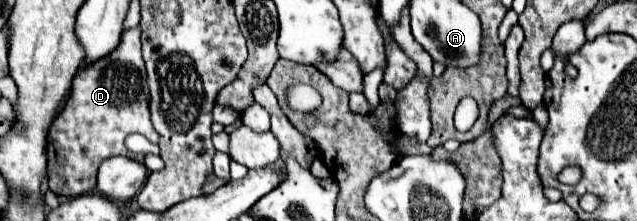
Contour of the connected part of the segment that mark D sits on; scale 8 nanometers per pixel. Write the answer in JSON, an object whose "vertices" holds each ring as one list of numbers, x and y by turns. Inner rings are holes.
{"vertices":[[139,27,125,31,119,47,109,57,103,57,101,61,79,69,79,73,73,79,69,101,49,129,47,137,49,189,65,197,75,197,93,191,101,161,113,155,127,155,143,163,145,155,127,151,125,137,131,133,141,133,151,143,159,141,159,135,149,119,149,93,145,79,147,73,141,57],[51,149,55,151,53,165,51,165]]}

